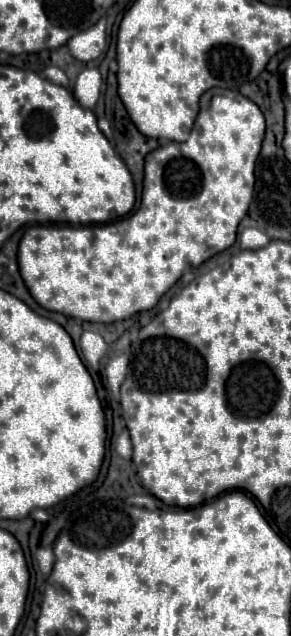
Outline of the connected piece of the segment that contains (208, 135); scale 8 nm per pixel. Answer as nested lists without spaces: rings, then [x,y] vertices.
[[[208,89],[202,99],[200,99],[200,113],[198,119],[194,123],[194,129],[188,137],[188,141],[184,143],[168,143],[160,149],[154,149],[152,153],[146,155],[146,175],[144,175],[144,195],[142,195],[142,203],[140,209],[136,213],[132,213],[126,219],[120,219],[120,223],[108,223],[108,225],[94,225],[94,227],[58,227],[58,225],[36,225],[30,227],[18,247],[18,265],[20,265],[20,273],[22,279],[26,283],[26,287],[30,289],[32,297],[48,311],[58,311],[62,315],[68,317],[78,317],[82,321],[90,321],[90,323],[114,323],[114,321],[124,321],[130,319],[132,315],[140,313],[140,311],[148,311],[152,309],[158,299],[182,277],[182,271],[188,267],[198,267],[204,261],[208,261],[210,257],[214,257],[220,251],[226,251],[230,245],[234,245],[236,241],[236,231],[240,221],[246,217],[248,213],[248,205],[252,201],[252,193],[254,193],[254,165],[260,153],[260,145],[264,141],[264,115],[258,109],[258,105],[254,101],[250,101],[248,97],[244,97],[240,91],[234,89]]]

